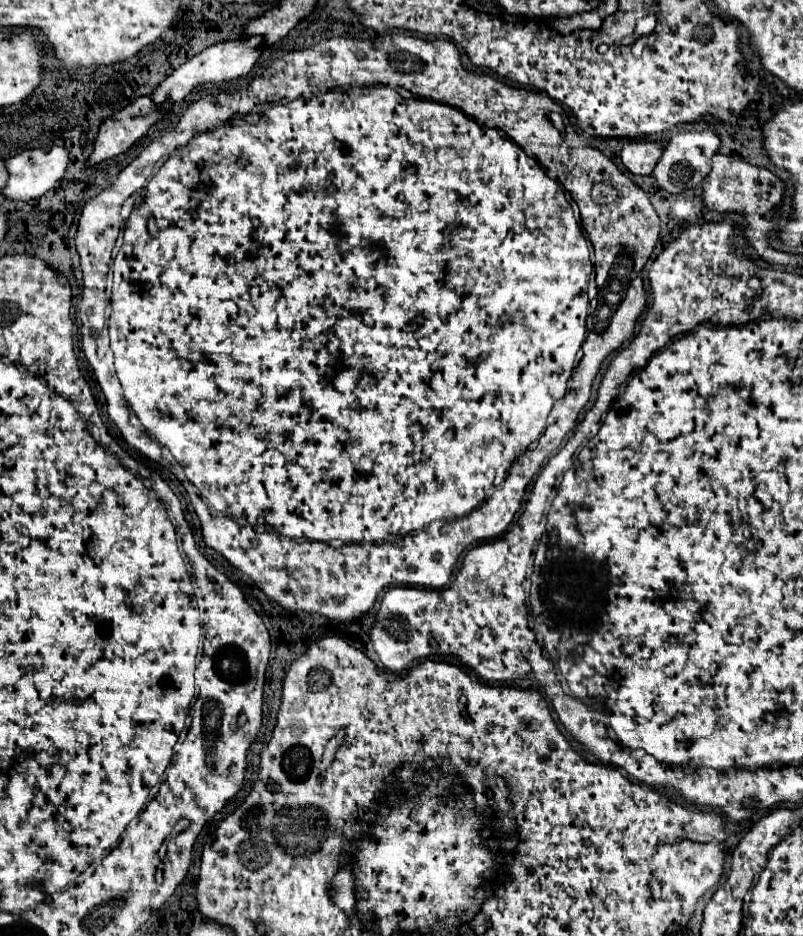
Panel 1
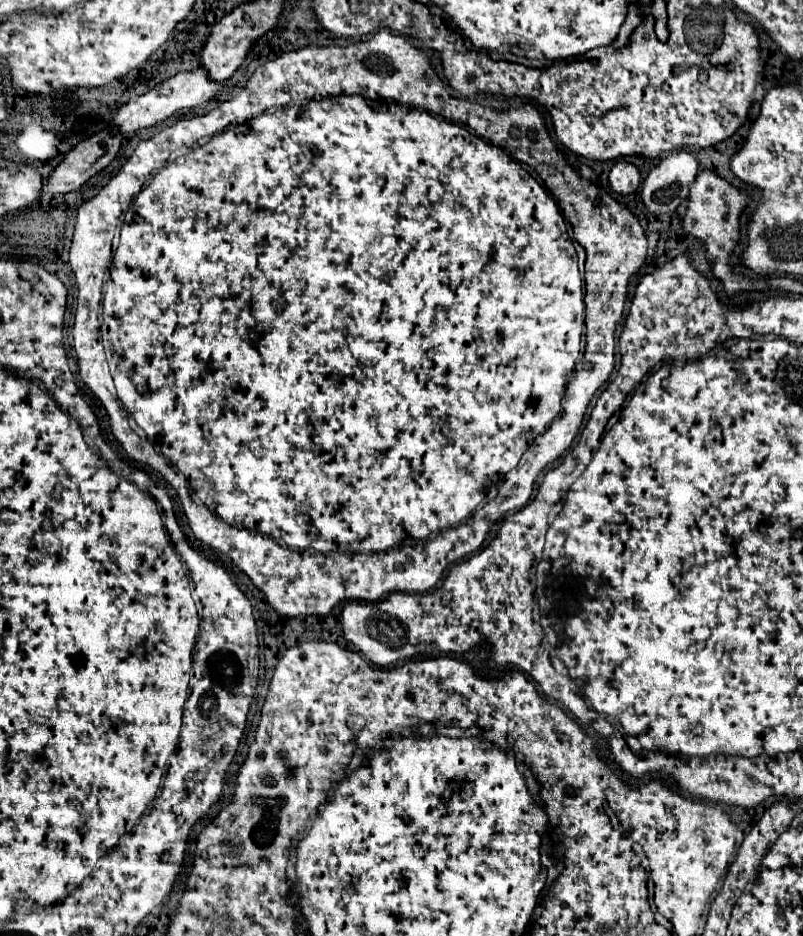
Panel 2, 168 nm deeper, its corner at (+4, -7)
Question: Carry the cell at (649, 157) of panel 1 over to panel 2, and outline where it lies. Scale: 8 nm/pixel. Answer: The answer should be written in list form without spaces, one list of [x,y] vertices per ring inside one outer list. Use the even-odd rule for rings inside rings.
[[[618,162],[608,174],[608,182],[616,194],[632,194],[640,184],[640,170],[628,162]]]

